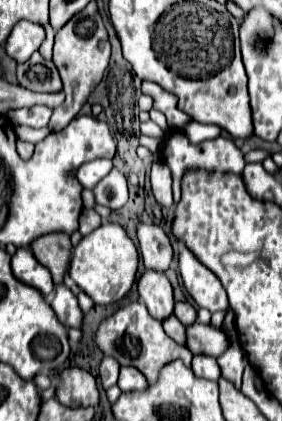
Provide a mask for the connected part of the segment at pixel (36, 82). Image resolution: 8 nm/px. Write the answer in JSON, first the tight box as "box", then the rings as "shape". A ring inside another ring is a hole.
{"box":[17,53,63,93],"shape":[[[33,53],[29,61],[17,65],[17,79],[21,87],[37,93],[59,93],[63,89],[55,63],[43,59],[39,53]]]}

